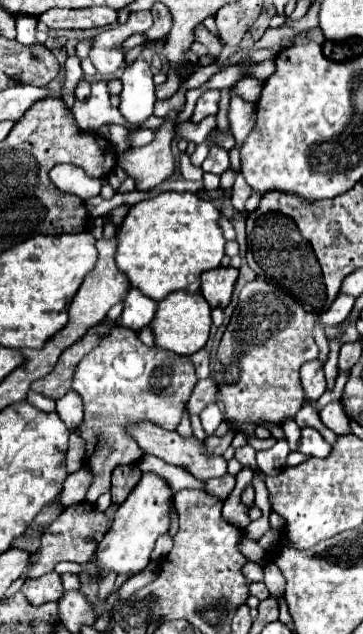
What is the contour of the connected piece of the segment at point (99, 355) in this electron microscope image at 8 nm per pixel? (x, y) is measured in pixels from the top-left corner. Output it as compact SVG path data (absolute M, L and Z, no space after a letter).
M116 325L114 329L110 329L106 333L106 337L102 337L102 341L88 355L82 357L82 361L78 363L76 373L74 373L72 389L78 391L78 395L84 401L84 421L80 423L80 427L74 429L74 433L84 437L86 467L94 473L94 483L90 485L88 495L86 495L88 503L96 503L96 499L110 489L110 475L116 465L130 465L138 462L142 457L142 450L133 437L124 431L124 427L134 421L152 421L164 429L174 431L188 407L188 399L192 395L196 381L198 381L198 377L196 377L190 357L172 353L172 351L164 351L160 347L146 347L134 335L134 331L130 331L122 325Z

